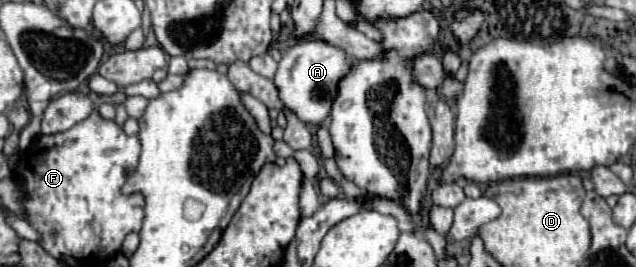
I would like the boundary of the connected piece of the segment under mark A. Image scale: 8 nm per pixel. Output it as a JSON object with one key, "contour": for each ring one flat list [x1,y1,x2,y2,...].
{"contour":[[311,40,295,44,283,54,273,82,277,82,281,100,285,106,289,106,289,110,293,110,303,122,319,126,331,116,331,108,337,98,337,84,351,72,353,66,355,60,349,58,343,48,337,48,323,40]]}

